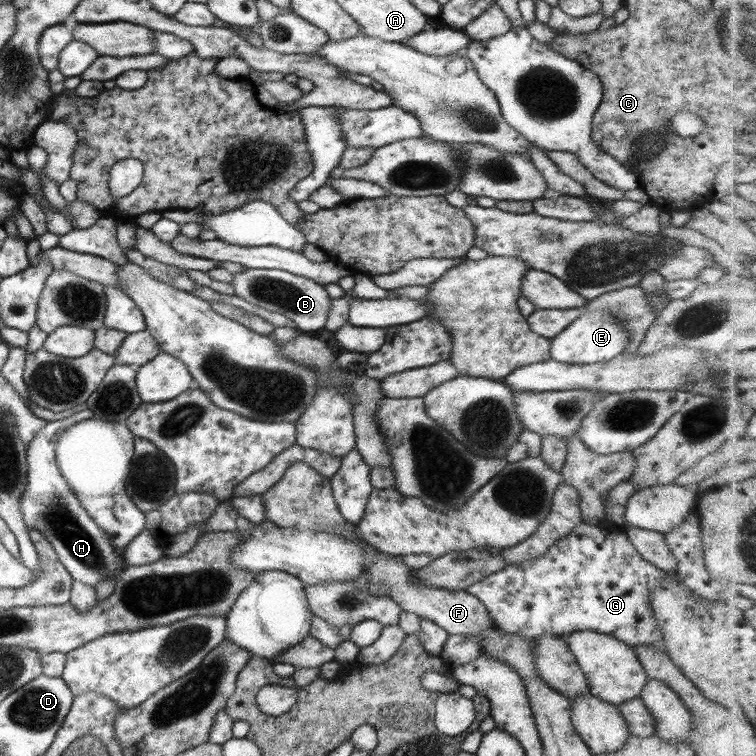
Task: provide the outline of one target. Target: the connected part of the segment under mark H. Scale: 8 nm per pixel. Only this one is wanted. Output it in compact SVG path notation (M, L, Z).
M73 414L62 420L47 421L31 437L31 443L27 444L25 449L27 485L25 491L19 496L19 512L21 512L21 520L25 522L28 529L35 528L45 536L72 580L95 588L97 582L105 577L117 578L117 574L125 569L127 562L122 558L121 552L113 550L107 534L83 510L55 464L55 443L65 428L72 426L77 420L79 418Z

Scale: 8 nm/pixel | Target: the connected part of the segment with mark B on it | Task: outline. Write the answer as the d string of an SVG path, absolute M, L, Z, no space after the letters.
M243 268L243 271L233 276L233 281L230 283L233 286L233 295L247 303L259 306L269 312L279 312L279 315L291 320L297 329L305 332L323 328L325 325L331 299L319 284L277 269Z

